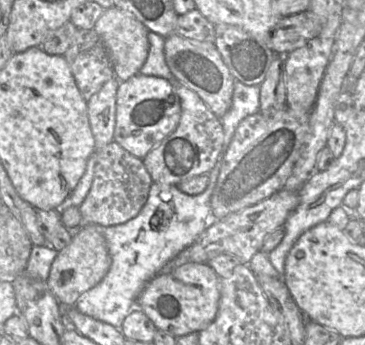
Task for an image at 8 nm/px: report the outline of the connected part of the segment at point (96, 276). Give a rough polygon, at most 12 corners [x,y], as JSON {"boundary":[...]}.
{"boundary":[[84,224],[58,252],[46,284],[62,307],[111,267],[106,240]]}

